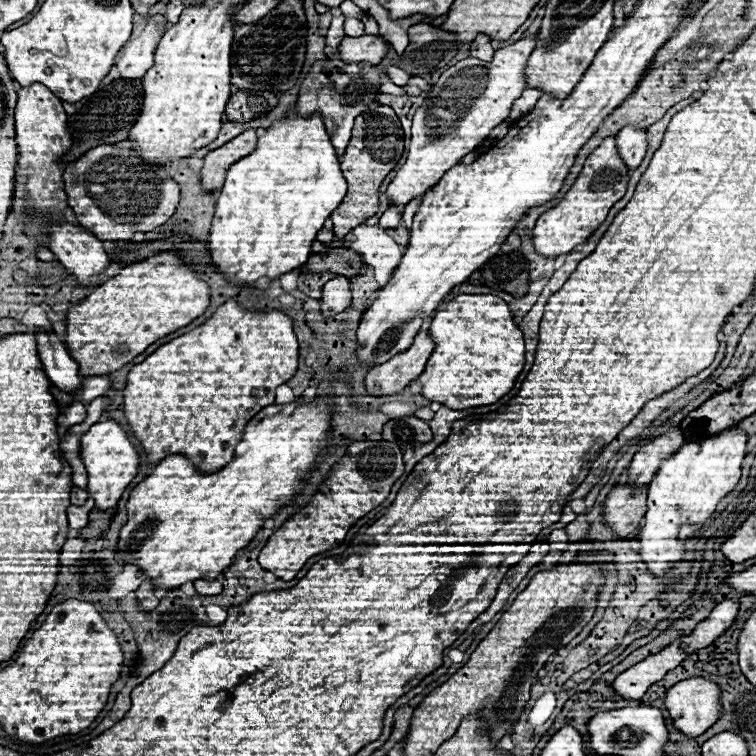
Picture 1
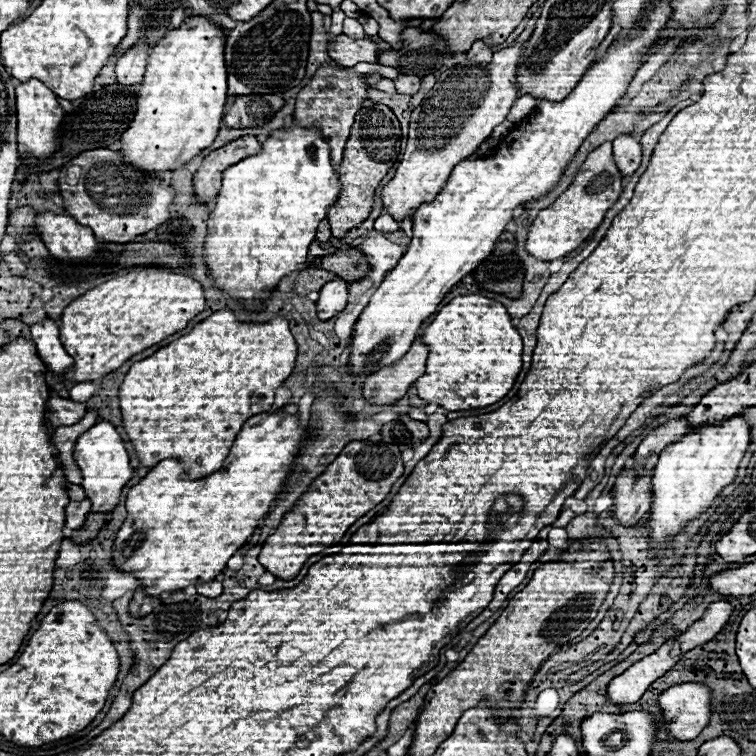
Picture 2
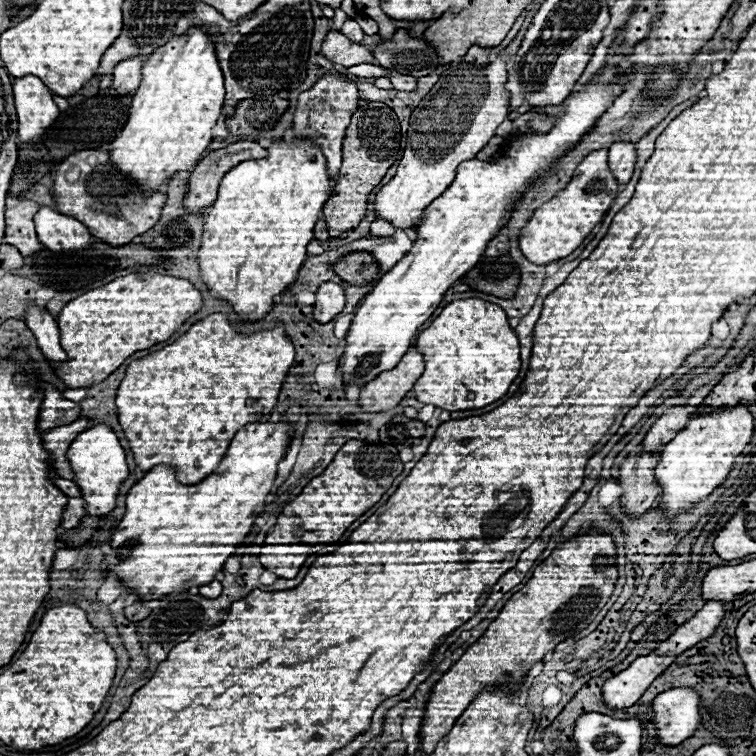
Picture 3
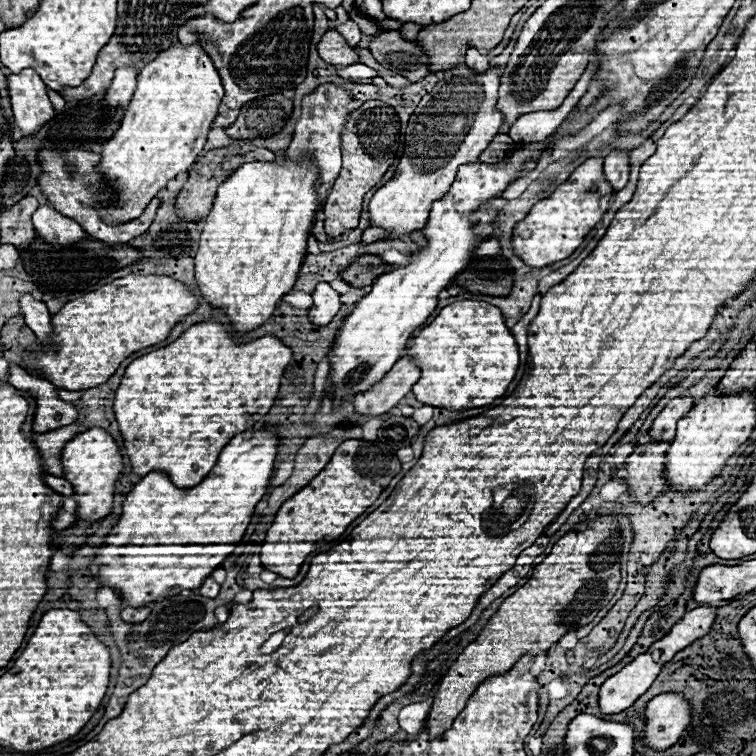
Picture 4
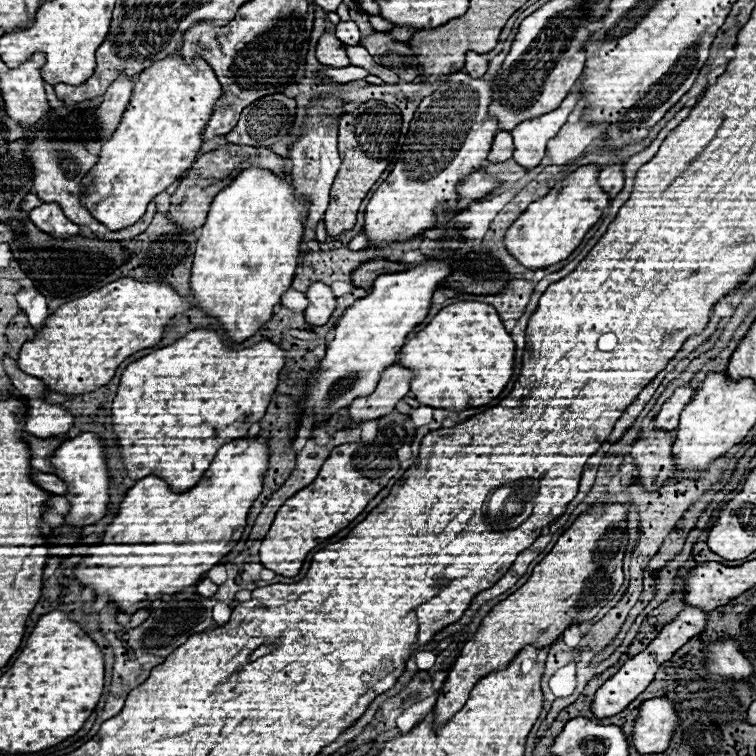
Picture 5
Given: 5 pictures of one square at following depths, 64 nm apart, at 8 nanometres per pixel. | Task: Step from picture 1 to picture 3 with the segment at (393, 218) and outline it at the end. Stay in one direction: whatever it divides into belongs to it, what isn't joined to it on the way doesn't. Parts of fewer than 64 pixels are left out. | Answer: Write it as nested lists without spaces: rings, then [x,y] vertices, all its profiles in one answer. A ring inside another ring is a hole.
[[[378,218],[372,222],[372,228],[370,228],[370,236],[392,236],[396,232],[396,228],[384,220],[384,218]]]

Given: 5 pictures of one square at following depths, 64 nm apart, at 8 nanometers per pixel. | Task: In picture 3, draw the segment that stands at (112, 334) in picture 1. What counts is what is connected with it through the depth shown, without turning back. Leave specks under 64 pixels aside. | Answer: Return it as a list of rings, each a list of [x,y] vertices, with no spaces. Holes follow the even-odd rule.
[[[154,272],[126,274],[88,290],[70,300],[56,318],[68,362],[54,364],[54,372],[68,388],[98,384],[134,352],[168,340],[200,308],[202,296],[190,280]]]

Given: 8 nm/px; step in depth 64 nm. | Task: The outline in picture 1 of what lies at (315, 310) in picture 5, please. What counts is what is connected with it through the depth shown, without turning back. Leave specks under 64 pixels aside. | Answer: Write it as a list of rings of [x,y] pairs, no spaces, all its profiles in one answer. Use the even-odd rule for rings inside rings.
[[[336,276],[328,280],[322,288],[322,312],[324,316],[336,316],[344,312],[350,302],[352,302],[352,292],[350,292],[350,280],[346,276]]]

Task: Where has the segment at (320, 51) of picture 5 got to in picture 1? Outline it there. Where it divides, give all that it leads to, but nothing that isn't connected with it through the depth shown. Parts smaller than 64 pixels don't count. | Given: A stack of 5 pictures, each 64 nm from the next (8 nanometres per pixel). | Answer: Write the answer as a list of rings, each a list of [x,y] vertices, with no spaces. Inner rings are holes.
[[[364,34],[360,38],[344,38],[340,44],[340,58],[344,62],[366,62],[366,64],[380,64],[388,54],[388,40],[380,34],[370,36]]]

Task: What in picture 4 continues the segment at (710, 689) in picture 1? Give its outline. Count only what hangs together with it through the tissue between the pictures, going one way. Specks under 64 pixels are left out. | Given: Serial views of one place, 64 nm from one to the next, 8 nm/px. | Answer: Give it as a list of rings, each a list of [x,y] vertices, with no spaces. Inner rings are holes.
[[[664,692],[646,706],[644,744],[652,750],[666,750],[678,742],[692,724],[692,704],[680,692]]]

